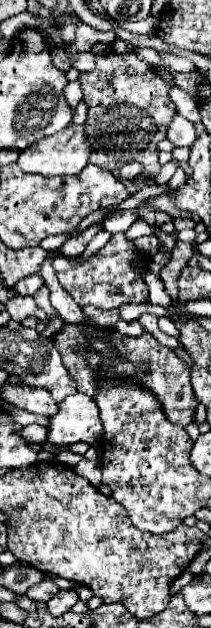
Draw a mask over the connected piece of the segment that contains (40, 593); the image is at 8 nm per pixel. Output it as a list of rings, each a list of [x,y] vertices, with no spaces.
[[[45,578],[37,586],[31,586],[29,592],[27,592],[27,596],[31,600],[35,600],[35,602],[49,602],[53,598],[53,594],[57,594],[57,592],[59,592],[57,584],[51,578]]]

